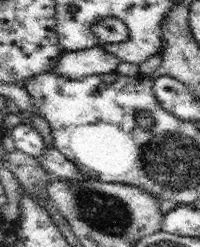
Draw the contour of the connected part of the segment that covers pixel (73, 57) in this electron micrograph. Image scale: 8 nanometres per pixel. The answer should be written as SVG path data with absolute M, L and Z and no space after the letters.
M101 45L79 51L60 50L58 64L52 71L67 78L82 78L93 74L115 72L119 64L118 57L107 53Z

